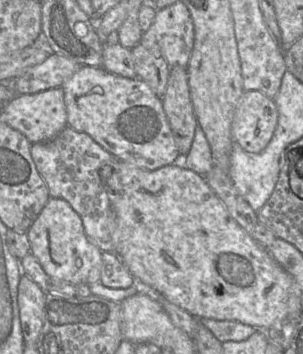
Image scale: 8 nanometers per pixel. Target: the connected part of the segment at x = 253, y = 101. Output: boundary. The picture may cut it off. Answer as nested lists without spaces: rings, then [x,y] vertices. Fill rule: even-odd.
[[[244,91],[232,118],[232,138],[246,152],[258,154],[270,142],[277,121],[274,100],[260,91]]]

